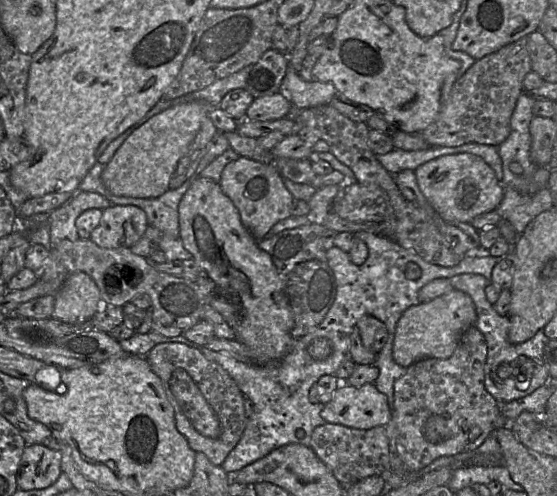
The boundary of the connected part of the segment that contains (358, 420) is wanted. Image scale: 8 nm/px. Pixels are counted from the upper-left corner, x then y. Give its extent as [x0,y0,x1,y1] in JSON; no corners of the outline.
[320,382,391,430]

